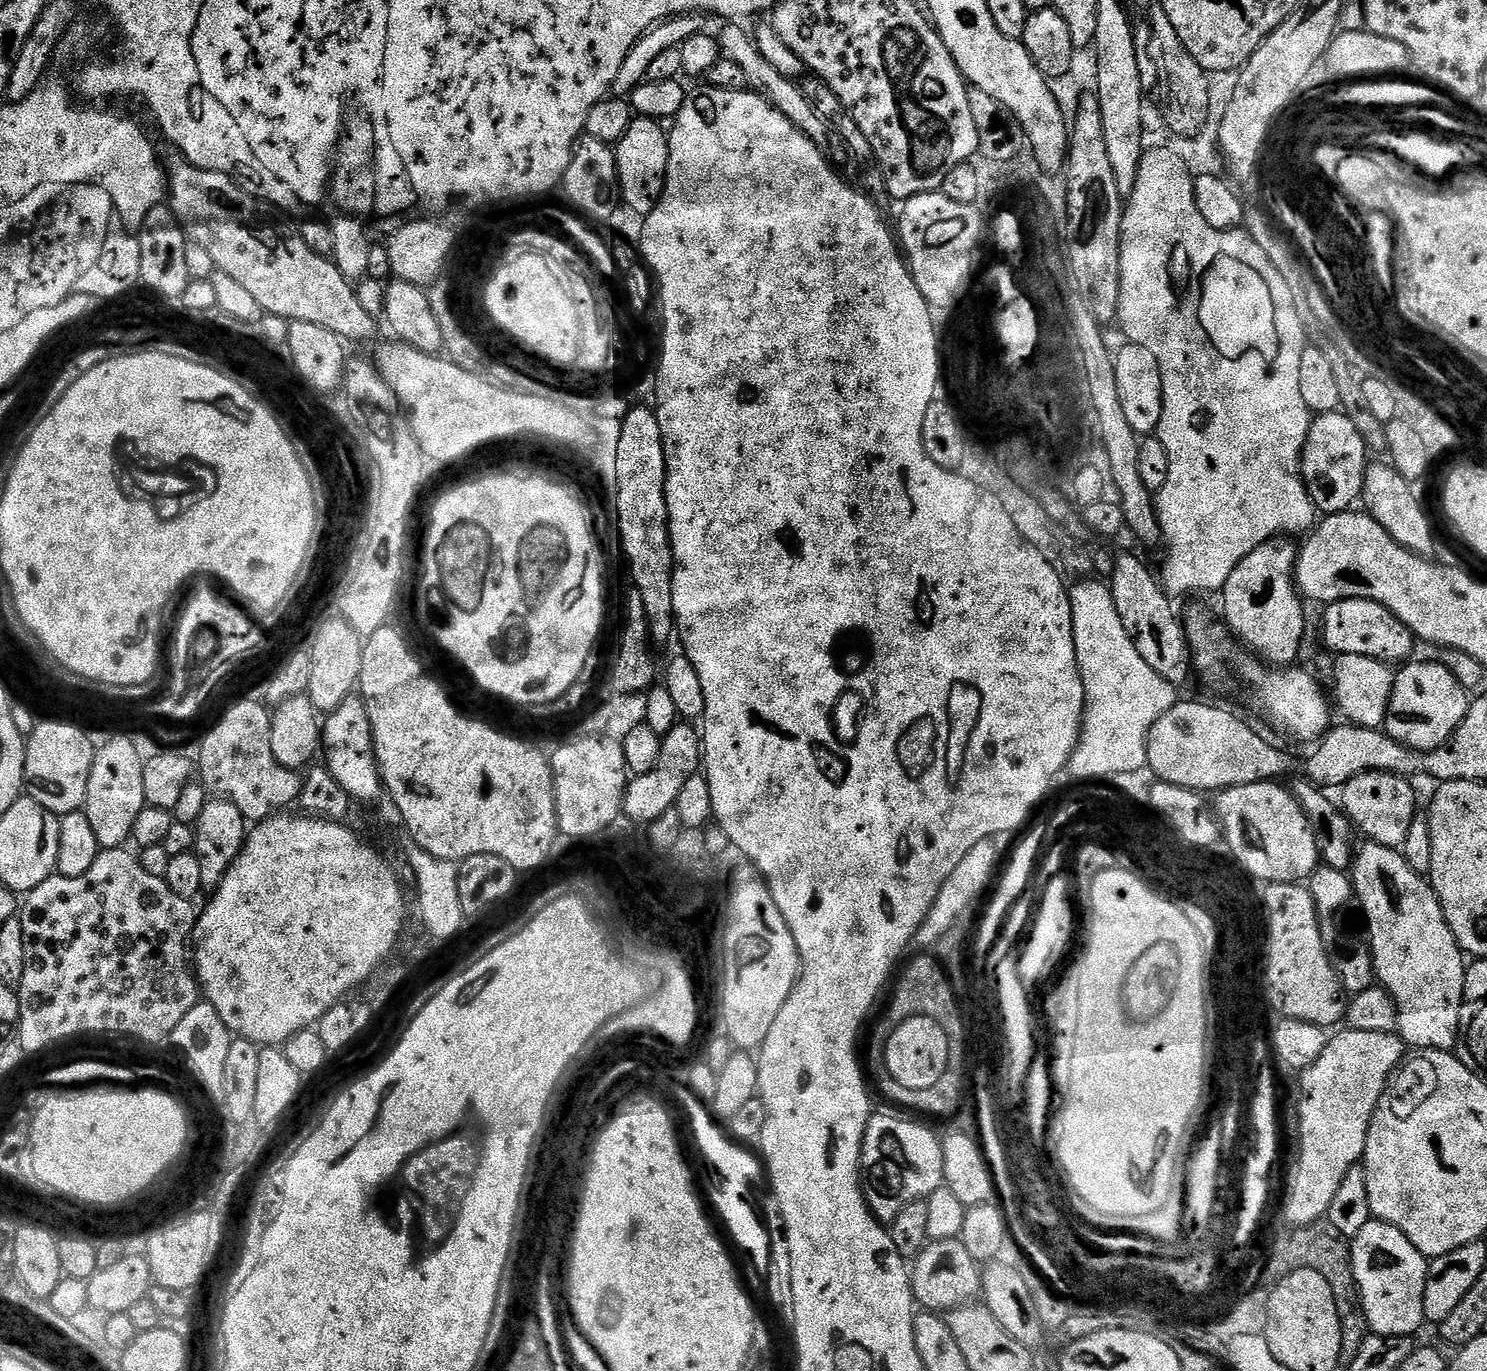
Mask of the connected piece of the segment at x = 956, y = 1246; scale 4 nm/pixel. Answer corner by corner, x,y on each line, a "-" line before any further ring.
933,1240
925,1244
914,1258
910,1275
915,1303
921,1309
937,1314
971,1304
982,1292
981,1265
970,1256
960,1240

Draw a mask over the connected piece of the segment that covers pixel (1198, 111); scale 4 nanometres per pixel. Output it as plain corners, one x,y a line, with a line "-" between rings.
1159,2
1150,8
1150,21
1154,39
1161,50
1160,75
1163,87
1168,88
1169,96
1164,100
1164,124
1176,136
1199,137
1204,123
1209,117
1209,95
1207,94
1207,70
1182,46
1182,38
1178,38
1178,30
1170,26
1170,18
1166,18
1166,10

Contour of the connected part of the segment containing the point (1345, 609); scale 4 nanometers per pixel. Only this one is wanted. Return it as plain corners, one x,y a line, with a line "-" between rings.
1339,600
1327,605
1323,612
1322,644
1329,653
1340,656
1358,654
1383,660
1389,666
1399,665
1411,657
1408,655
1412,652
1414,635
1386,606
1370,600

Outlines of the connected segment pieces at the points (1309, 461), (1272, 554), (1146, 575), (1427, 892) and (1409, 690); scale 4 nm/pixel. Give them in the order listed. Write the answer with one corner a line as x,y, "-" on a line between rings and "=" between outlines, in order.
1344,411
1321,412
1313,419
1304,455
1300,458
1300,474
1304,477
1310,498
1321,513
1347,512
1361,499
1369,463
1367,443
=
1273,538
1259,544
1226,578
1223,623
1241,645
1253,648
1261,661
1272,666
1292,666
1300,659
1300,647
1306,631
1305,601
1296,587
1297,545
1288,538
=
1118,552
1113,559
1108,585
1122,625
1145,662
1168,684
1183,687
1189,674
1192,674
1188,638
1181,617
1176,617
1169,593
1164,591
1155,573
1151,573
1138,557
1128,552
=
1371,842
1361,845
1355,849
1350,869
1352,890
1368,923
1367,939
1374,958
1376,979
1396,1003
1400,1023
1398,1035
1412,1050
1436,1048
1439,1052
1447,1052
1455,1049
1462,1036
1460,1011
1464,1005
1466,956
1454,938
1454,930
1450,930
1446,922
1446,914
1442,914
1438,894
1434,894
1431,883
1421,873
1410,870
1410,862
1406,862
1403,851
=
1434,659
1412,663
1405,663
1399,669
1401,672
1395,673
1388,714
1382,728
1398,743
1413,748
1416,752
1426,753
1442,746
1458,730
1468,712
1470,692
1441,662

